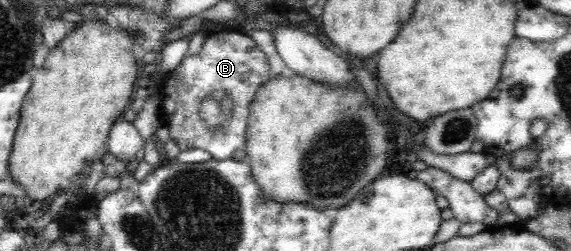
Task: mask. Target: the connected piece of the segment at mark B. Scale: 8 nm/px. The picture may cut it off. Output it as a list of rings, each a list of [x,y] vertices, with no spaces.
[[[225,31],[206,35],[199,53],[184,55],[175,71],[168,73],[160,92],[160,121],[168,129],[170,140],[175,142],[180,153],[188,150],[204,150],[212,160],[225,161],[246,146],[246,131],[250,105],[265,81],[271,79],[268,59],[255,46],[247,31]]]

